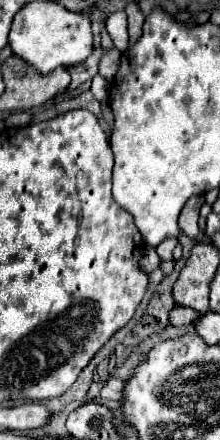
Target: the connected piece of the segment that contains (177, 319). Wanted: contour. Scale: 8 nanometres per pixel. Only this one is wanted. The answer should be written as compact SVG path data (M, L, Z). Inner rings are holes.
M173 307L169 311L169 323L175 325L175 327L181 327L181 325L191 325L195 319L199 319L201 315L195 313L193 309L187 309L187 307Z

